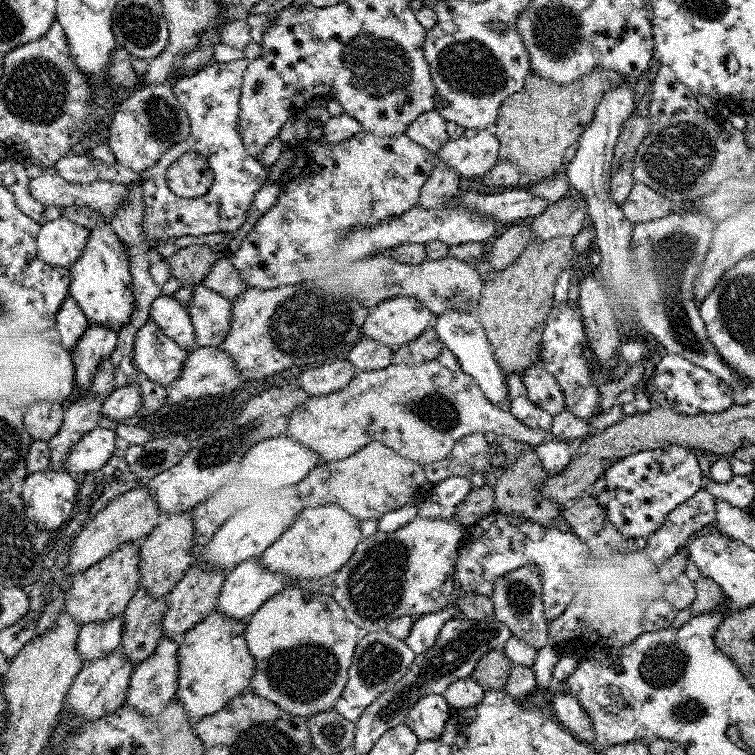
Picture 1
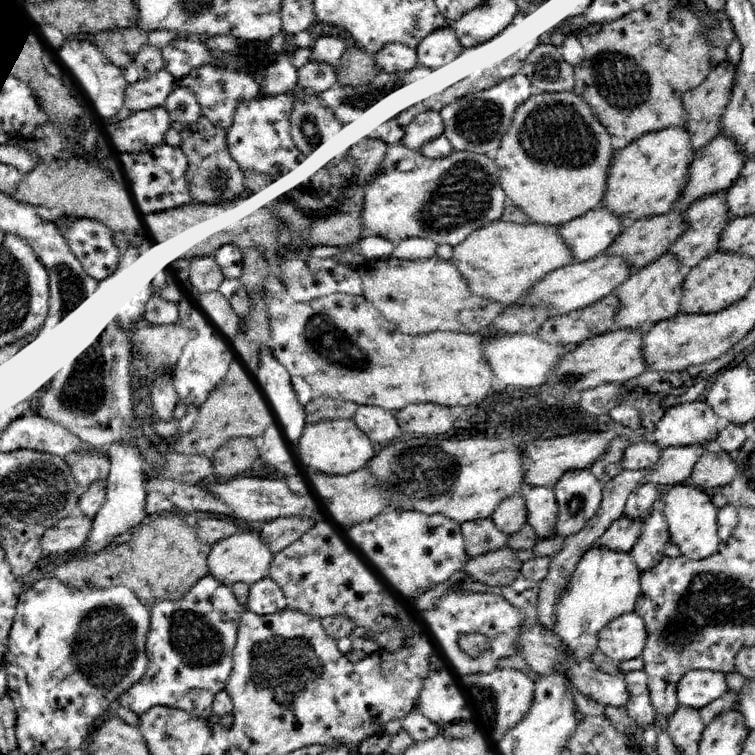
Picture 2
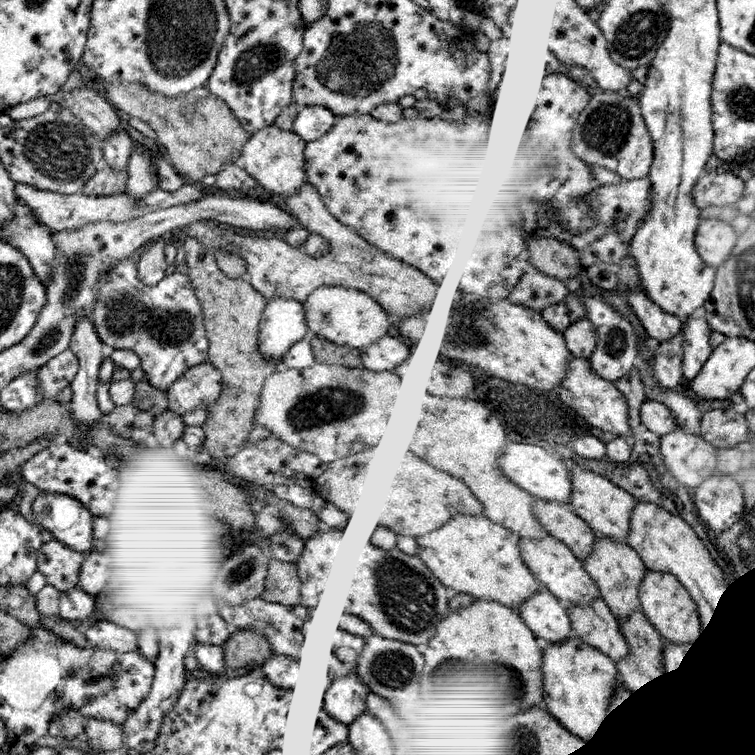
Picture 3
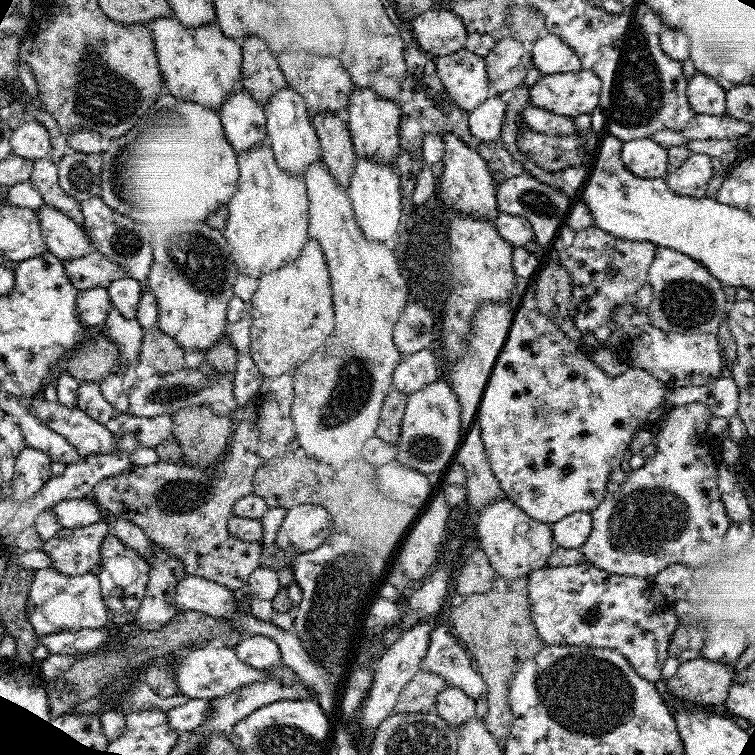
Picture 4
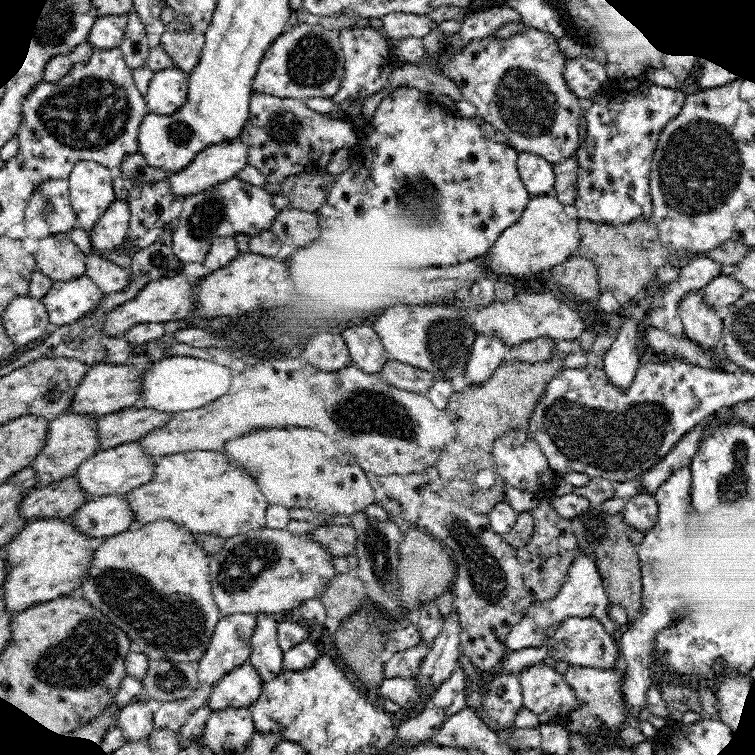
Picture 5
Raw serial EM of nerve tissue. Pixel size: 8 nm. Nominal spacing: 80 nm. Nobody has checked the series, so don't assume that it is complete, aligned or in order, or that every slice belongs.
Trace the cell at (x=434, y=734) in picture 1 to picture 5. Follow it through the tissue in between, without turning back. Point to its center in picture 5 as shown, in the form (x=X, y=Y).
(x=267, y=659)

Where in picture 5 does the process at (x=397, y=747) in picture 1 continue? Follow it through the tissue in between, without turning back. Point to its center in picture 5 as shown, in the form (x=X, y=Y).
(x=241, y=689)

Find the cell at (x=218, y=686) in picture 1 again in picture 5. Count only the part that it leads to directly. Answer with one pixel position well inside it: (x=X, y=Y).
(x=47, y=560)

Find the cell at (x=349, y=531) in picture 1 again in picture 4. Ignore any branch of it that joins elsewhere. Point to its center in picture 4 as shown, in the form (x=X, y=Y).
(x=266, y=227)

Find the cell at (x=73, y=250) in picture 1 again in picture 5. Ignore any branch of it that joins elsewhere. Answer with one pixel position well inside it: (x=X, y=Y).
(x=168, y=90)

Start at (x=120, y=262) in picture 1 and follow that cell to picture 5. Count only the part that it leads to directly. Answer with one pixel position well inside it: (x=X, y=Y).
(x=255, y=12)

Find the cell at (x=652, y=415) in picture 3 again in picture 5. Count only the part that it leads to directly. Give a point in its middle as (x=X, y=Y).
(x=109, y=277)

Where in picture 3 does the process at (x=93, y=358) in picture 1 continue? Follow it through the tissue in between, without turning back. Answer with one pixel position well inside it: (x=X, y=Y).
(x=659, y=327)

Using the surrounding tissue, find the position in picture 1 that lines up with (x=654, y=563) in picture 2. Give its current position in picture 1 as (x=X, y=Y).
(x=61, y=317)

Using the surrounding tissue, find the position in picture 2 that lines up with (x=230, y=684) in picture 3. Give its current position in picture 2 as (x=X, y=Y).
(x=350, y=38)

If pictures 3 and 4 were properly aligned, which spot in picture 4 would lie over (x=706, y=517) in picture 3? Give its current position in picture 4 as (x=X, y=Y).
(x=417, y=37)

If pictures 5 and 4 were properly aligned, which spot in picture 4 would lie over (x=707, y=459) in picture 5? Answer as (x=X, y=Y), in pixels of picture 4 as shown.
(x=319, y=716)

